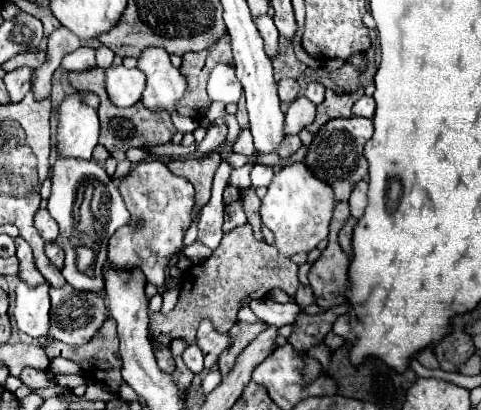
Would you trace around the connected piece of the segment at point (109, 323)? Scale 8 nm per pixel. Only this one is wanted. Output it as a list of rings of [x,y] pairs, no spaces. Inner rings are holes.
[[[107,319],[105,325],[101,327],[99,335],[93,337],[87,345],[65,345],[61,341],[51,341],[45,347],[45,353],[49,359],[55,357],[63,357],[69,361],[75,361],[83,375],[105,383],[113,393],[119,393],[119,387],[123,385],[123,377],[119,377],[121,373],[121,361],[117,355],[117,331],[115,331],[115,323],[113,319]]]

